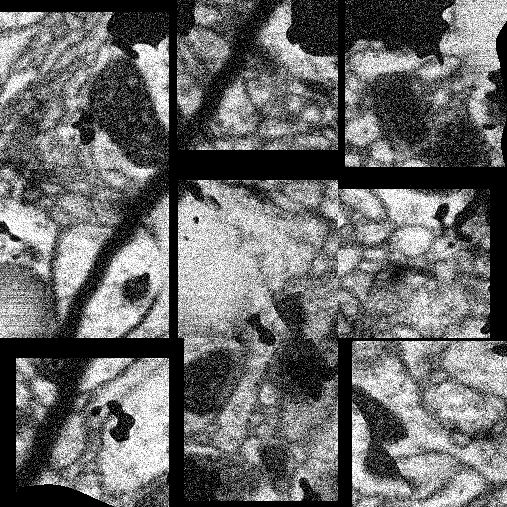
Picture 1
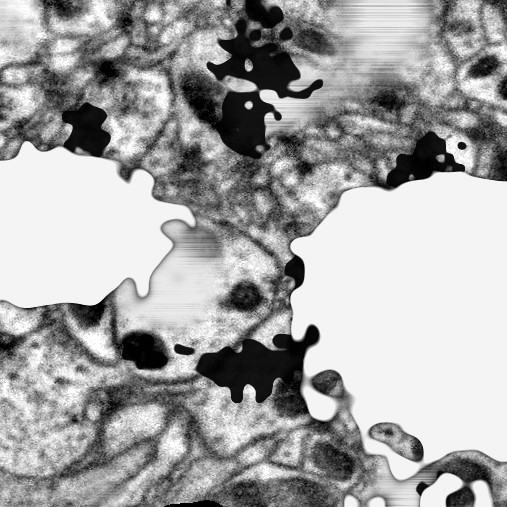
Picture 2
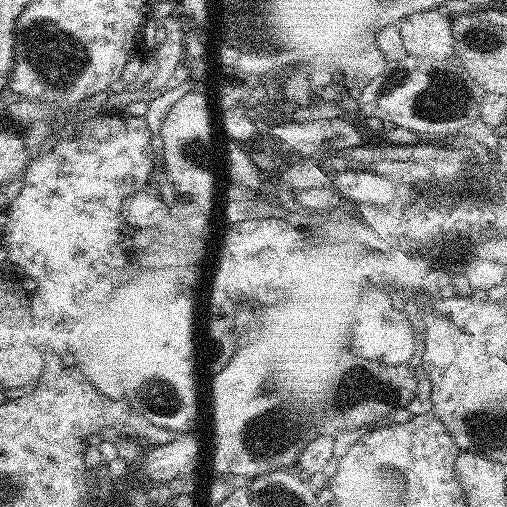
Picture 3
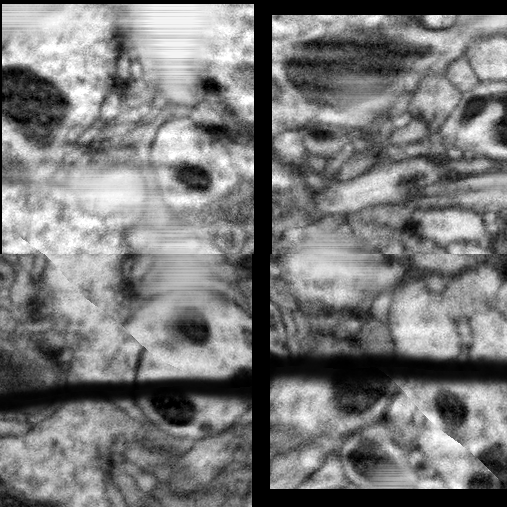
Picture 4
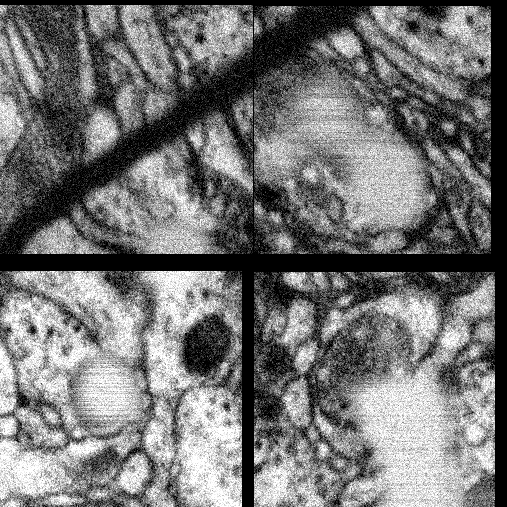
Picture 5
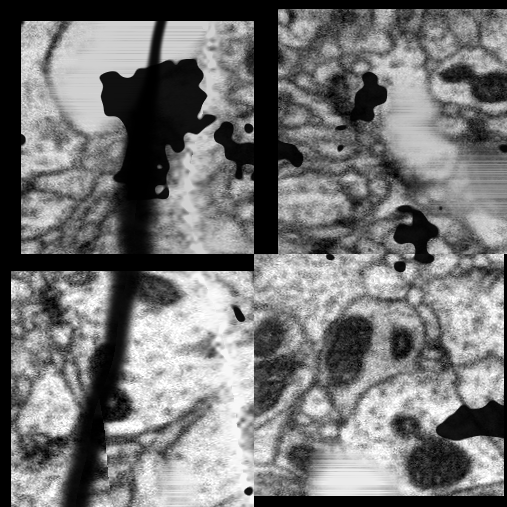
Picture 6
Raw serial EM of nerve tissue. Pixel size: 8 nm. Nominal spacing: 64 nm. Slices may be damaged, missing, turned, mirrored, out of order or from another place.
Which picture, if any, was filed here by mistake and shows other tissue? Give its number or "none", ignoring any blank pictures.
5

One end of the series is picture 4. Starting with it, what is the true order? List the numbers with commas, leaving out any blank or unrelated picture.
4, 3, 2, 6, 1

